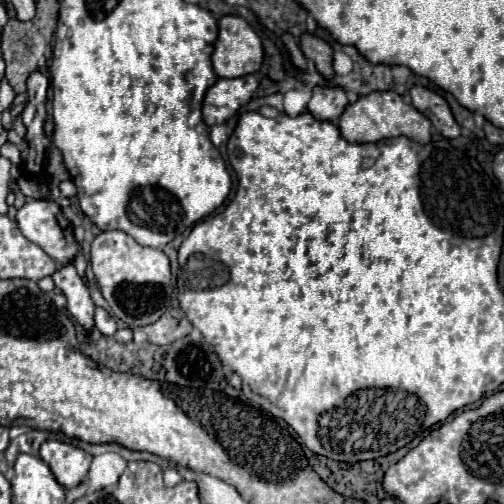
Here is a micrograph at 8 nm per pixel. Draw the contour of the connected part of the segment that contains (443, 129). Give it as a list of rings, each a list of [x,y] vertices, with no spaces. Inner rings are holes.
[[[414,85],[410,89],[410,101],[420,113],[424,113],[424,117],[428,117],[428,121],[432,121],[432,127],[442,137],[454,139],[460,135],[460,127],[442,95],[438,95],[436,91],[432,91],[428,87]]]

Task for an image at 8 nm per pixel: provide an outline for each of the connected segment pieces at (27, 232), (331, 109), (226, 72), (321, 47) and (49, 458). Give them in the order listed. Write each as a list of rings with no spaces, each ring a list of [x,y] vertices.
[[[28,199],[28,201],[24,203],[24,207],[18,209],[18,213],[16,213],[16,223],[18,223],[18,227],[20,227],[20,231],[22,231],[22,235],[24,235],[26,239],[30,239],[30,241],[36,243],[38,247],[42,247],[54,261],[58,261],[58,263],[62,263],[62,265],[70,263],[70,261],[76,257],[76,253],[82,249],[80,243],[74,239],[70,221],[64,219],[60,207],[58,207],[56,203],[52,203],[52,201]]]
[[[312,87],[312,99],[308,103],[308,111],[324,121],[338,119],[344,107],[348,105],[346,89],[342,87]]]
[[[226,15],[218,19],[218,29],[220,33],[212,53],[214,73],[218,77],[244,77],[260,71],[264,47],[248,21]]]
[[[304,33],[300,47],[302,47],[302,53],[314,61],[316,69],[326,79],[330,79],[334,75],[334,71],[332,71],[332,47],[324,39],[316,39],[316,37]]]
[[[48,439],[40,445],[40,457],[44,459],[44,463],[48,463],[56,479],[66,489],[76,487],[80,481],[84,481],[92,463],[90,453],[56,439]]]

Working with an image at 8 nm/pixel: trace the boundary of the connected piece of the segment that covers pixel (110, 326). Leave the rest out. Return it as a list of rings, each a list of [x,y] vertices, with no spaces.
[[[96,307],[94,325],[96,325],[96,329],[98,329],[102,335],[106,335],[106,337],[112,337],[114,331],[116,331],[116,321],[114,321],[114,317],[112,317],[106,309],[102,309],[102,307]]]

